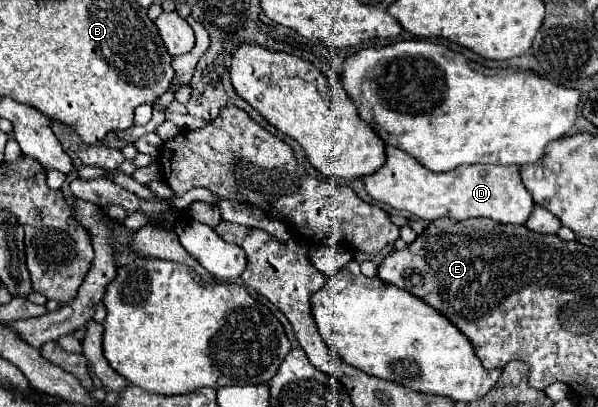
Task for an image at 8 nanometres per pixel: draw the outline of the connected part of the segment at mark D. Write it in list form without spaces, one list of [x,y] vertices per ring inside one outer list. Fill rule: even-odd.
[[[387,147],[385,167],[375,175],[367,175],[363,181],[373,199],[391,205],[397,211],[409,211],[425,221],[441,217],[459,221],[469,217],[489,217],[499,223],[525,225],[535,207],[531,193],[521,183],[519,167],[515,165],[461,165],[447,173],[433,173],[397,147]]]

